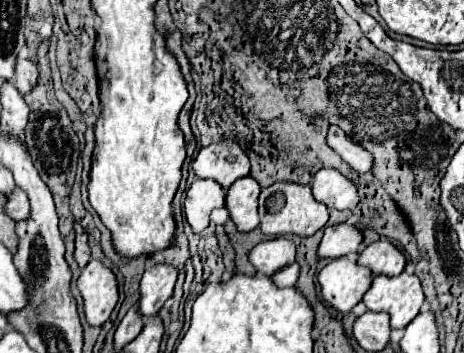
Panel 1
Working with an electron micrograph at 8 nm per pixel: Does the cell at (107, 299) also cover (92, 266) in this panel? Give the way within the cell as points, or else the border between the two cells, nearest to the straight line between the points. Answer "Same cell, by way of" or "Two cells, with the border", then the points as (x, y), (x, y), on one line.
Same cell, by way of (102, 281)

